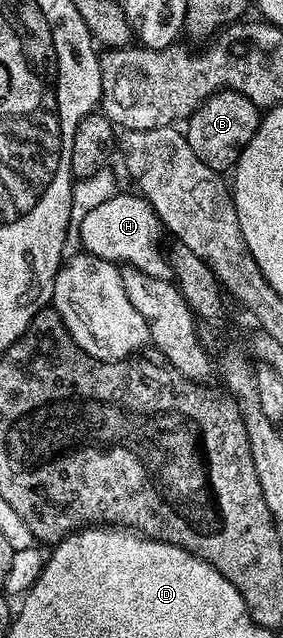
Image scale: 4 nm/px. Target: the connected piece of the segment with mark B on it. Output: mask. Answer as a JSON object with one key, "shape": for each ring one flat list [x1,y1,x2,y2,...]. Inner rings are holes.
{"shape":[[226,88,218,90,201,104,187,119,186,126,189,127,184,127,183,133,191,144,191,152,195,152,195,156,199,156,199,160,203,160,207,168,229,172,241,159,243,148,251,140,251,136,255,136,262,117,262,111,255,104,251,104,244,94]]}

